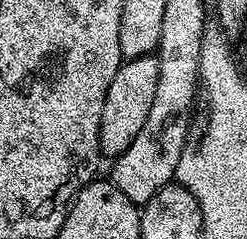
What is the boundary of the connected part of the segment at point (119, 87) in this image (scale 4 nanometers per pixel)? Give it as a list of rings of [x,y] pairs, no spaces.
[[[155,54],[143,55],[137,59],[124,59],[110,89],[106,89],[106,105],[102,105],[102,125],[100,126],[100,153],[104,157],[115,157],[130,149],[130,141],[138,137],[146,117],[150,117],[150,108],[154,106],[154,97],[158,94],[158,61]]]

